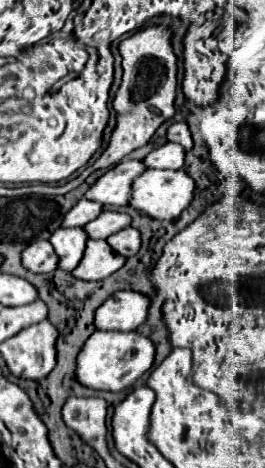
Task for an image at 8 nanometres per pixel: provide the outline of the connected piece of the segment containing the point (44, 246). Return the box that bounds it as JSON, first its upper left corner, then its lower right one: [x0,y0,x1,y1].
[22,241,58,273]

